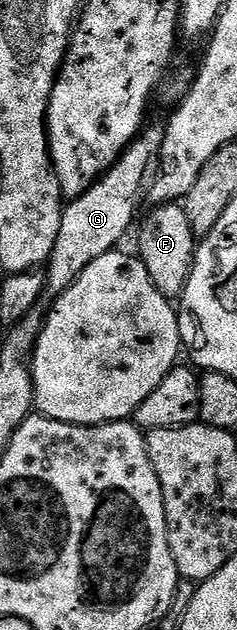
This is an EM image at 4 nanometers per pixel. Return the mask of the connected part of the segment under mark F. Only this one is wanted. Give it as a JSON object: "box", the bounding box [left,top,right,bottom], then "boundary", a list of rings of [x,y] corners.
{"box":[137,204,197,299],"boundary":[[[182,204],[157,205],[150,211],[152,213],[147,218],[142,218],[143,230],[139,233],[137,256],[145,263],[145,271],[149,271],[153,287],[157,287],[157,291],[161,291],[163,297],[178,299],[183,296],[195,262],[197,238],[193,229],[189,227],[189,219]]]}

